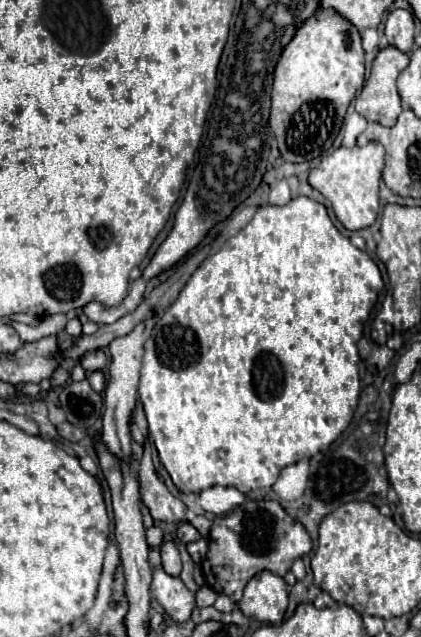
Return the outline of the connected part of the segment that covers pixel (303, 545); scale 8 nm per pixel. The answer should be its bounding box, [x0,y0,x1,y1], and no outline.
[201,499,313,601]

